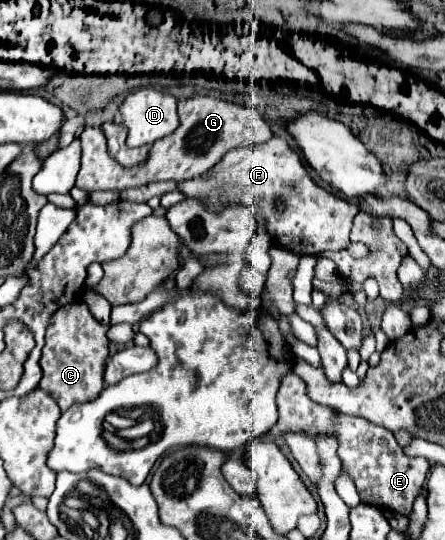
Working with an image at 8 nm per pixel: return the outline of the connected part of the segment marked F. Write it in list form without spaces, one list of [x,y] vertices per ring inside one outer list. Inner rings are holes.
[[[273,136],[269,142],[263,142],[259,146],[249,146],[249,148],[239,148],[239,150],[231,150],[231,154],[225,154],[223,162],[219,162],[217,166],[213,166],[207,174],[203,174],[201,178],[193,178],[193,180],[185,180],[179,182],[179,192],[183,192],[185,196],[195,196],[205,200],[213,210],[221,208],[221,206],[229,206],[229,204],[257,204],[263,210],[263,216],[267,218],[267,230],[269,234],[275,238],[277,236],[277,244],[283,248],[289,248],[295,254],[309,254],[315,256],[319,252],[325,250],[343,250],[349,246],[349,232],[351,232],[351,222],[355,218],[355,214],[359,212],[359,208],[355,208],[355,204],[351,204],[345,198],[339,198],[327,190],[323,190],[321,186],[317,186],[311,176],[307,174],[301,156],[295,148],[291,148],[287,144],[287,140]],[[281,196],[287,206],[283,214],[275,214],[275,198]]]

